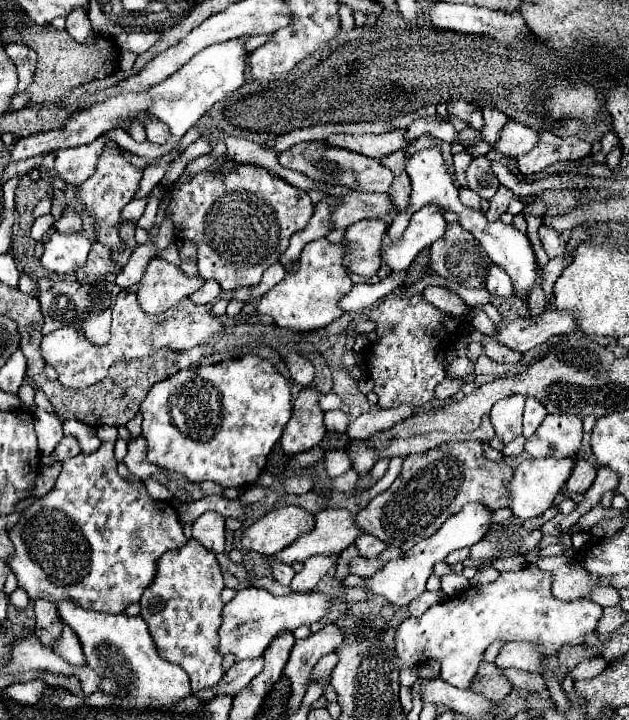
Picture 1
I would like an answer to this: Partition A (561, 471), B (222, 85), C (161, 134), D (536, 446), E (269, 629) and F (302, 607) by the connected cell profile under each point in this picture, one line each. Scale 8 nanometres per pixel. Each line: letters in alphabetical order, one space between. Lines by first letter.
A
B
C
D
E F

